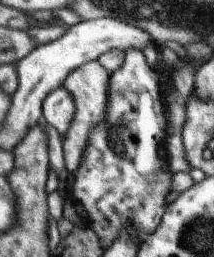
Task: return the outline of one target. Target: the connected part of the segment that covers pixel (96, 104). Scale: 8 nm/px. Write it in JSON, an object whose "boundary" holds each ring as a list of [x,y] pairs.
{"boundary":[[[92,60],[79,67],[69,75],[62,86],[68,88],[77,103],[77,114],[71,129],[65,137],[66,163],[69,171],[74,174],[82,165],[84,152],[90,141],[92,128],[101,124],[107,116],[108,85],[110,85],[110,71],[102,65],[100,60]]]}

